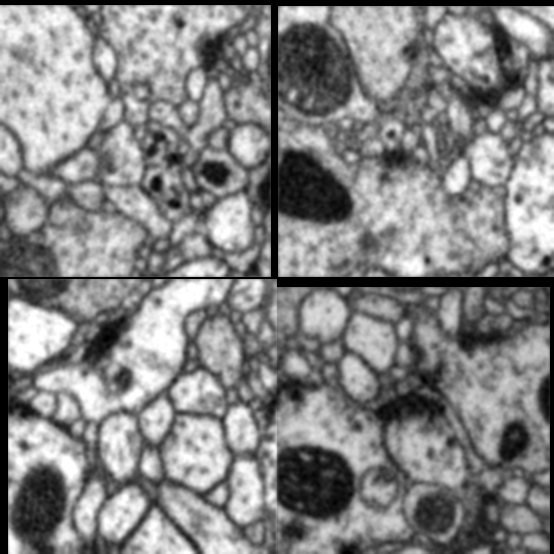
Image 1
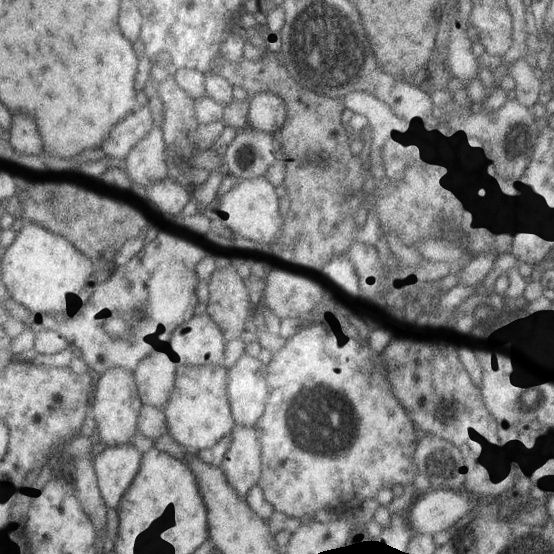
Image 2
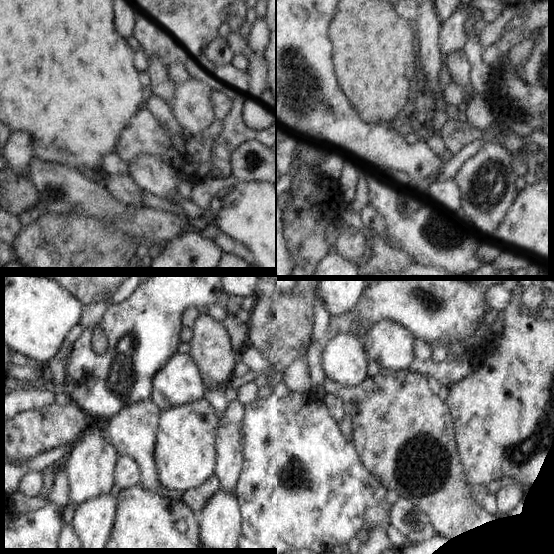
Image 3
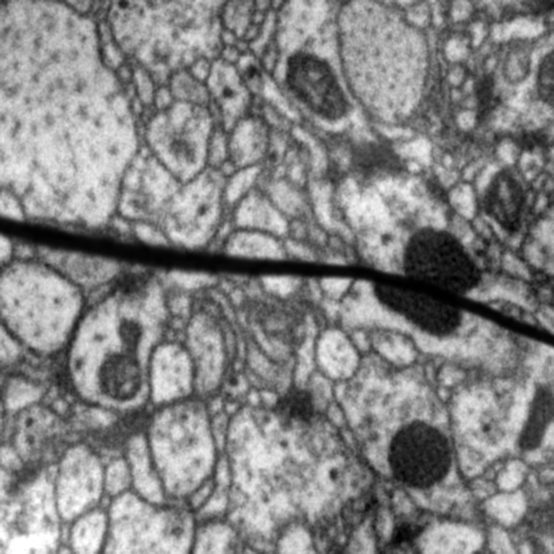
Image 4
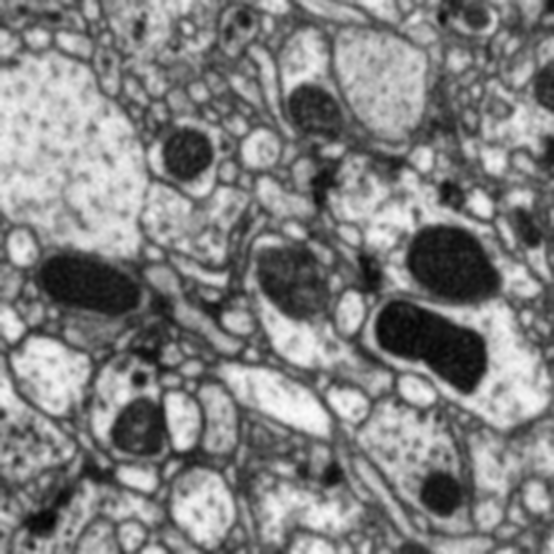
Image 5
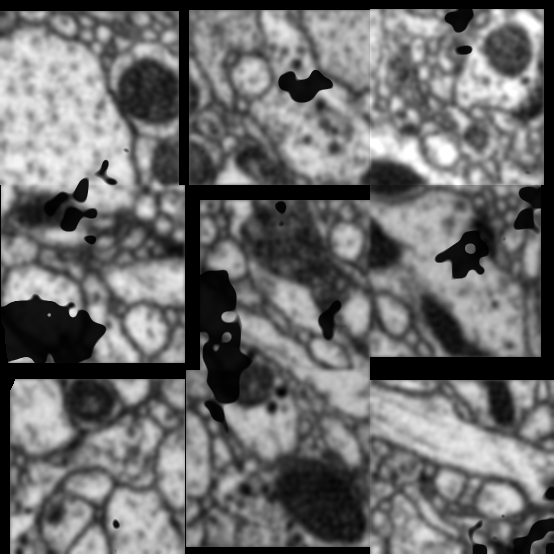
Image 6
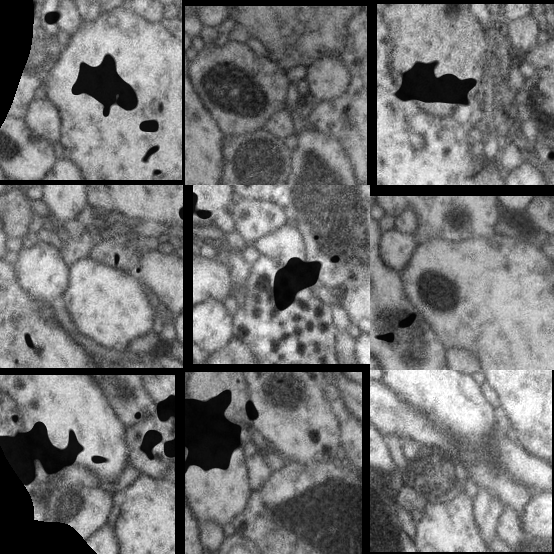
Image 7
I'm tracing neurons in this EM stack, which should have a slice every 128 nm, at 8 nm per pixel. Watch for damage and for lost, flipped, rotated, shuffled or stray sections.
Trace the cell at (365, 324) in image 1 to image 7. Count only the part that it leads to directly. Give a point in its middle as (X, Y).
(463, 365)

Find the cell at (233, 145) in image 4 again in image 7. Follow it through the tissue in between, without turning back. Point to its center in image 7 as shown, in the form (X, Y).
(327, 78)

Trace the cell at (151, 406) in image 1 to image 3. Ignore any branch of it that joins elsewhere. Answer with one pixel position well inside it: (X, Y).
(133, 430)

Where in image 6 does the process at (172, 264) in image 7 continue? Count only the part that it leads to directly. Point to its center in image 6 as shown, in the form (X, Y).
(426, 424)

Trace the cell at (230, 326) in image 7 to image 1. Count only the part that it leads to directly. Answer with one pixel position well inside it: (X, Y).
(199, 392)

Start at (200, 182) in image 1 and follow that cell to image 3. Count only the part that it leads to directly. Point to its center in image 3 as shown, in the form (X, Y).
(252, 161)

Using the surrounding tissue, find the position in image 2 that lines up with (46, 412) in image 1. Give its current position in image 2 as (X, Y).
(48, 355)

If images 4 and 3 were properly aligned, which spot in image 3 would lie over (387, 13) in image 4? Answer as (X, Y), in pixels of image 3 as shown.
(378, 11)

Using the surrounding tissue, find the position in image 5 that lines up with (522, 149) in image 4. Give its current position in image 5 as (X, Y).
(530, 150)

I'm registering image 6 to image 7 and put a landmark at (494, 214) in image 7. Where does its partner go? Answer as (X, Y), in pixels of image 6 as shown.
(417, 182)

